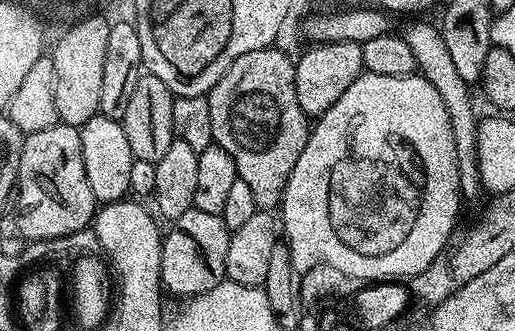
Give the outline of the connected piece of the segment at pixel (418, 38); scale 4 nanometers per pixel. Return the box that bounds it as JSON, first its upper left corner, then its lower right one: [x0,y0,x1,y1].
[401,20,481,191]

